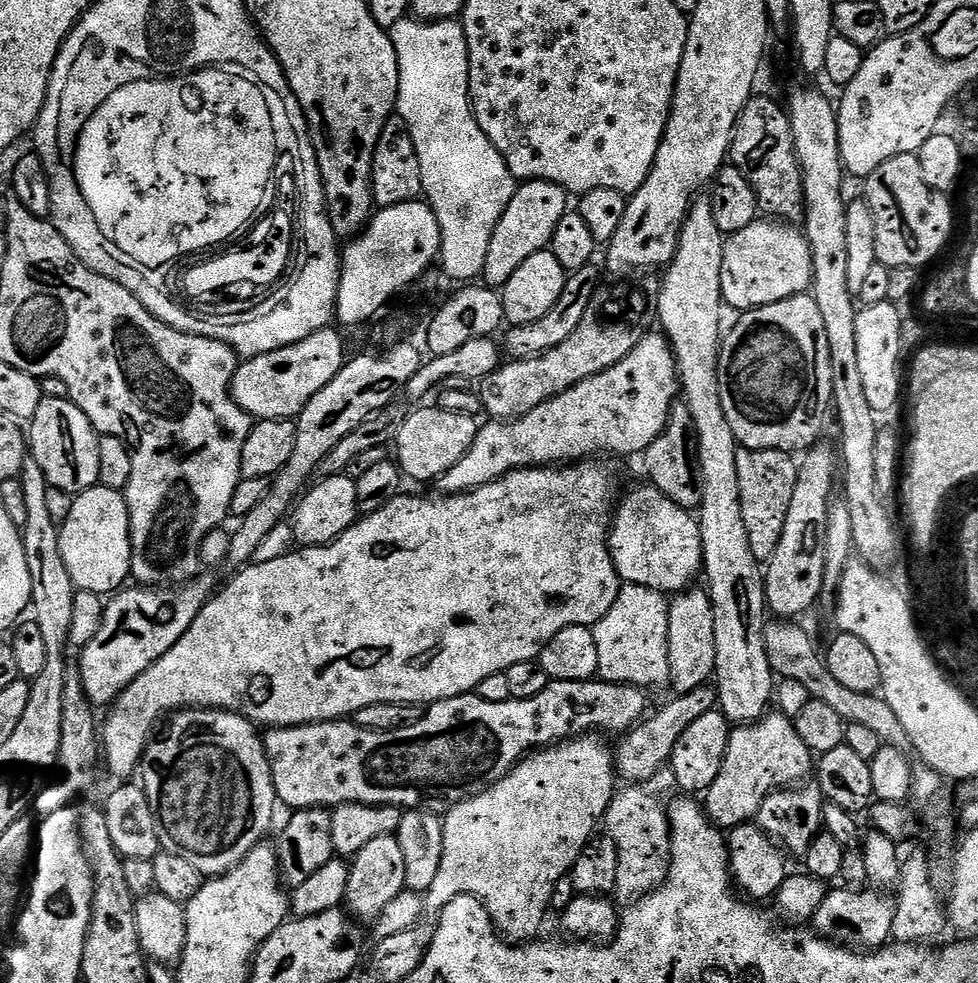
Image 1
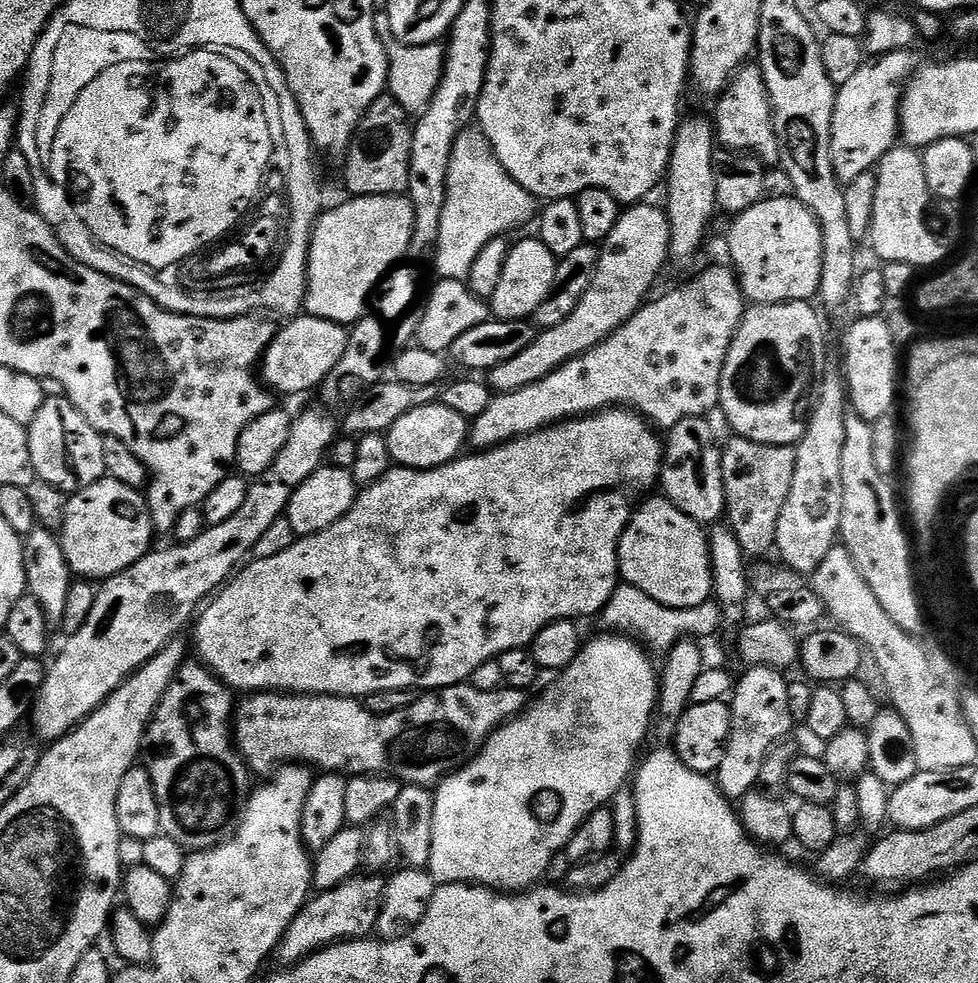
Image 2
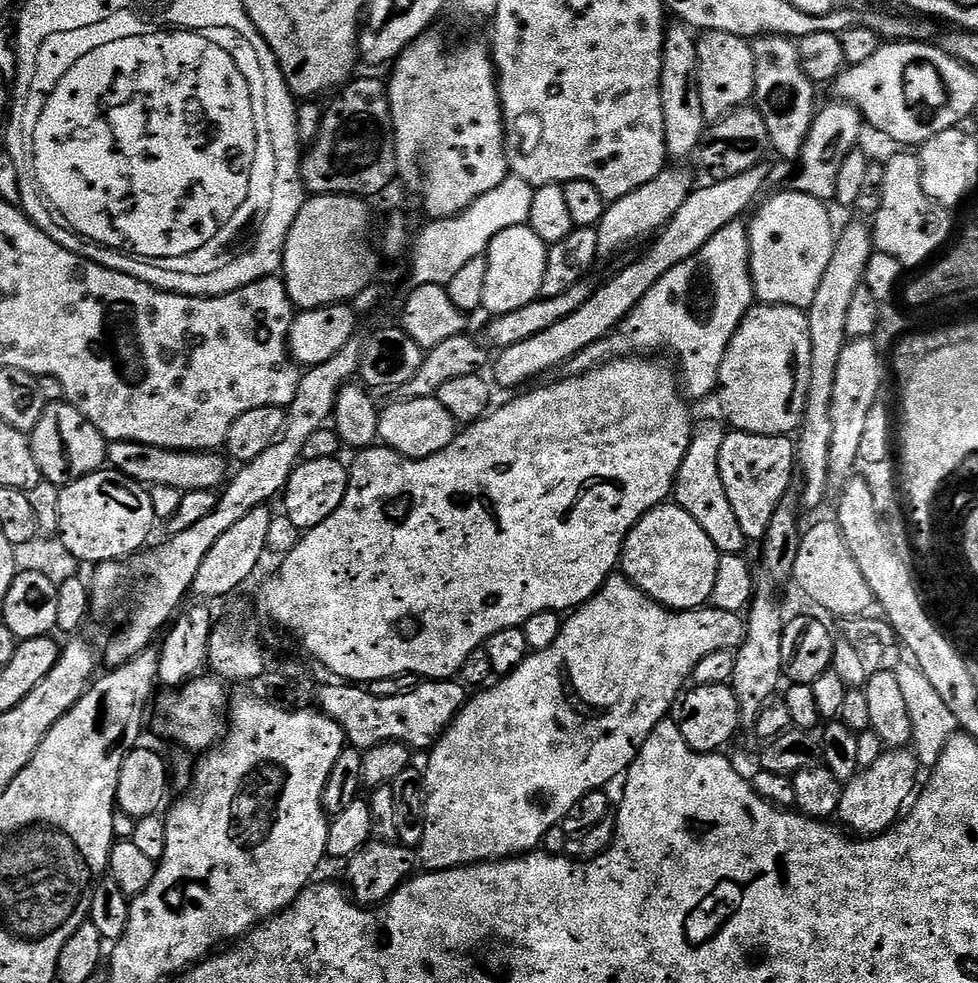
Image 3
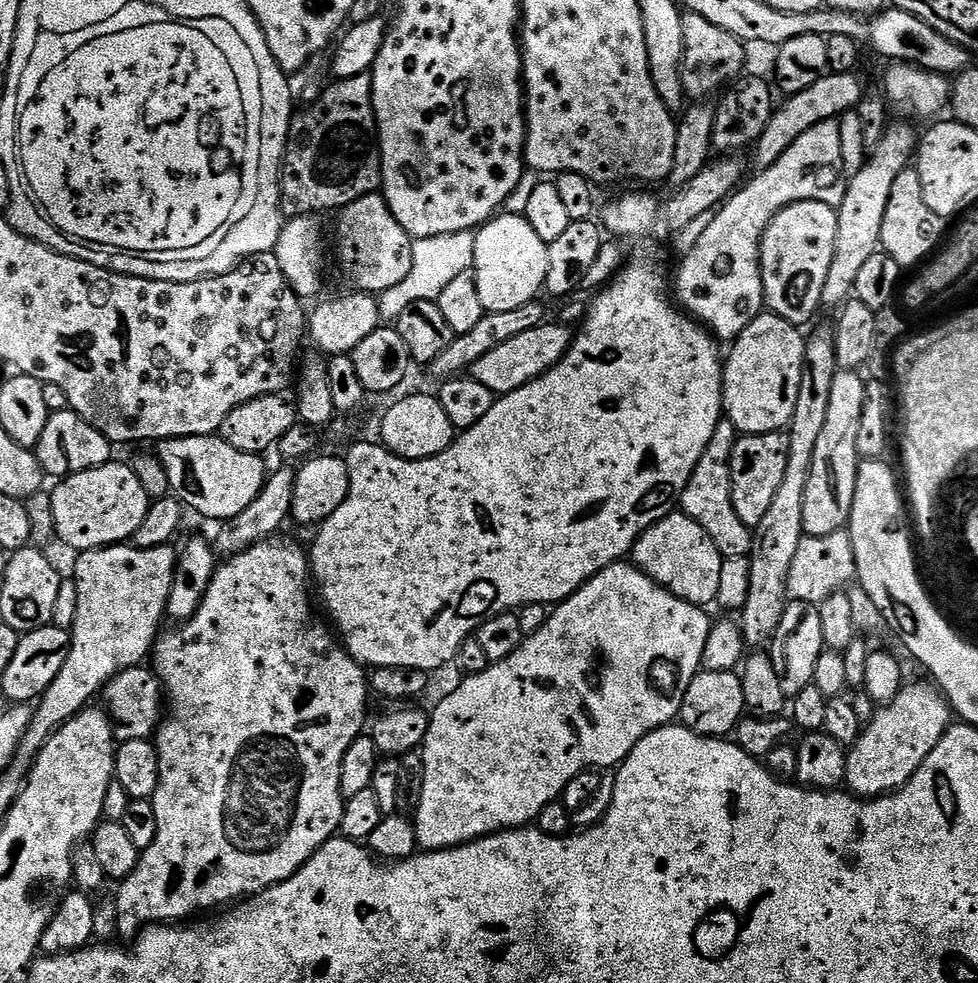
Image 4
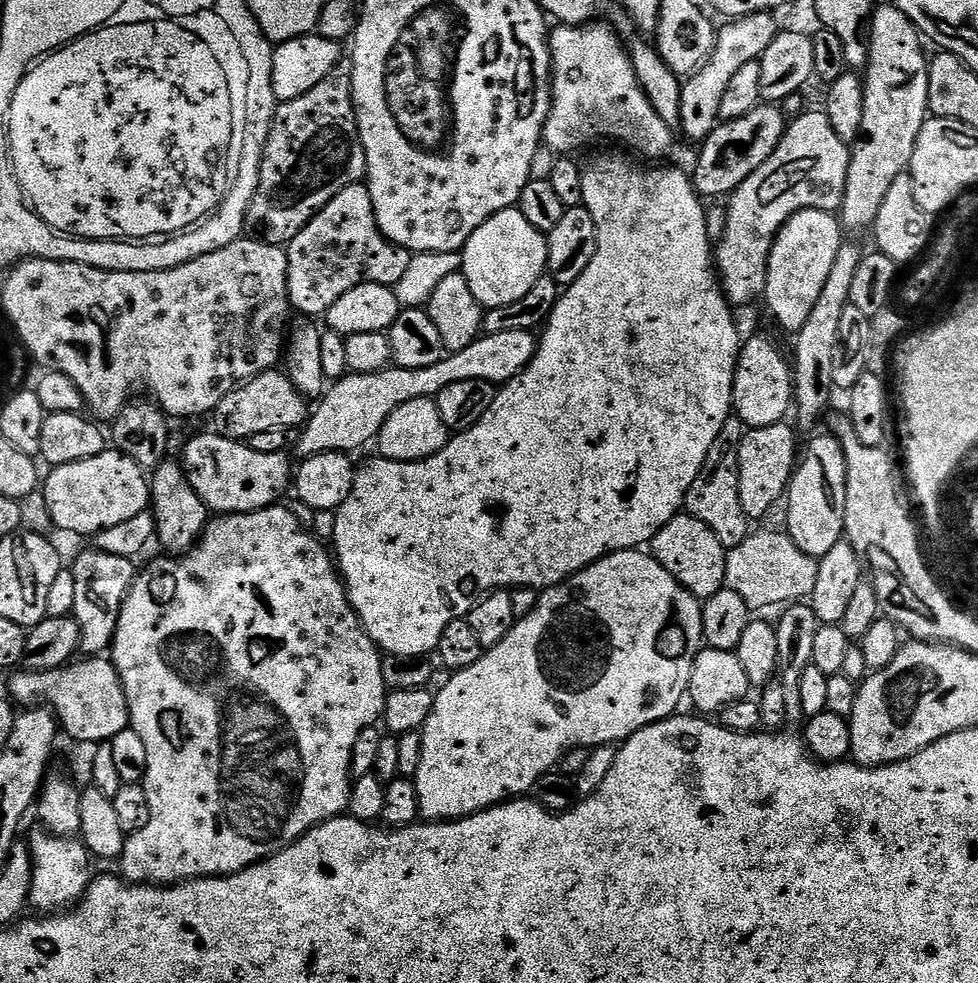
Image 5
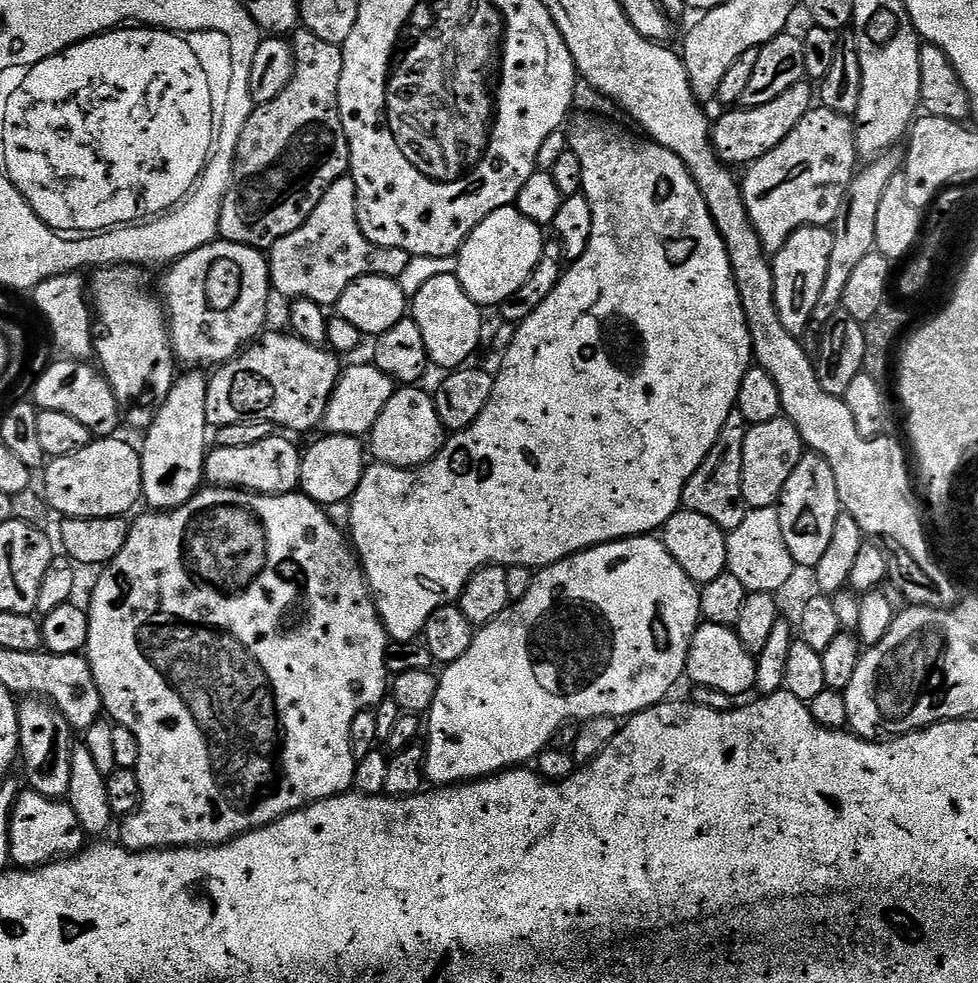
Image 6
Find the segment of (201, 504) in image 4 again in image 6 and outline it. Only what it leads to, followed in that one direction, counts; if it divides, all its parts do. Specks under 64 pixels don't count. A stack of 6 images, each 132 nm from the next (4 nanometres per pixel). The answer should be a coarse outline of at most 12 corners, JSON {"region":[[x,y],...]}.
{"region":[[284,434],[213,447],[205,481],[260,496],[297,491],[302,452]]}

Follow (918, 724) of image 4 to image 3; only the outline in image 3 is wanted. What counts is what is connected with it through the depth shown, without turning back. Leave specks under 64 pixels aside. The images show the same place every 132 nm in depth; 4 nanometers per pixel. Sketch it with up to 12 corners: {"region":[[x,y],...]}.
{"region":[[884,750],[844,785],[836,811],[857,837],[881,836],[918,788],[915,751]]}

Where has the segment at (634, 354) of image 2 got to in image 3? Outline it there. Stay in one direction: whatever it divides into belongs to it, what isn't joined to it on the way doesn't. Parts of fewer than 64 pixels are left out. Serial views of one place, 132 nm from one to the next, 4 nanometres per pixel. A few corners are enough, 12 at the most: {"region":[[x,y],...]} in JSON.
{"region":[[749,225],[667,272],[566,364],[670,350],[693,401],[754,307]]}

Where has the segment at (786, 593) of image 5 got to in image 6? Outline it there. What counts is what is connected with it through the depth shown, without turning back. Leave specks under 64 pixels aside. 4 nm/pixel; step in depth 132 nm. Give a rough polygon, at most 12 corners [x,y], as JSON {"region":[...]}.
{"region":[[779,507],[749,508],[728,537],[746,591],[780,591],[798,572]]}

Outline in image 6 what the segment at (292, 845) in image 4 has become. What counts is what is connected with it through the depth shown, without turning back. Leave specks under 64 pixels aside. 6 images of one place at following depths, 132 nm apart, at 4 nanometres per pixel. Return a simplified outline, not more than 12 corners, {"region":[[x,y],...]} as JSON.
{"region":[[300,490],[133,519],[86,603],[128,851],[353,787],[389,691]]}

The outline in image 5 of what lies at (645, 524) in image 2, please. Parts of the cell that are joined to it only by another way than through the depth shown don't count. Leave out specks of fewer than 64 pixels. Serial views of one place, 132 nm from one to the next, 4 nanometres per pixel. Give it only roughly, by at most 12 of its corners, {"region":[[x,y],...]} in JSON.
{"region":[[678,514],[650,555],[703,602],[725,588],[728,553],[706,522]]}

